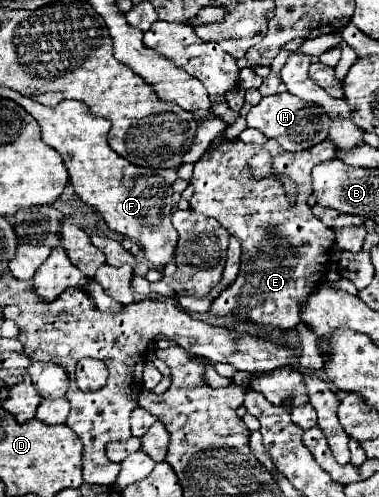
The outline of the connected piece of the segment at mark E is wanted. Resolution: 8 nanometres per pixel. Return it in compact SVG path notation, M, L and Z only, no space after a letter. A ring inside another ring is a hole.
M222 136L222 140L216 144L216 148L212 148L210 152L206 152L194 166L194 174L190 178L190 184L194 186L194 196L190 200L190 208L194 208L196 212L204 214L204 216L212 216L216 218L220 224L234 238L240 240L242 244L242 264L240 264L240 274L236 278L234 284L230 284L214 302L210 312L212 314L222 314L222 316L238 316L242 320L248 320L252 324L258 326L272 326L272 328L282 328L282 330L292 330L298 322L300 322L300 304L308 298L308 294L324 280L326 276L326 266L328 266L328 252L334 244L334 232L330 228L326 228L308 208L306 198L312 194L312 182L310 182L310 172L316 164L326 162L330 158L336 156L336 148L330 140L324 140L322 144L316 144L308 150L302 152L286 152L282 150L282 146L274 140L268 140L266 144L258 146L258 144L244 144L238 138L228 140L226 136ZM262 148L266 148L268 152L276 152L274 154L274 170L290 176L294 182L298 182L298 204L290 206L284 194L284 188L280 182L272 180L272 178L264 178L264 180L252 180L250 176L250 168L248 168L248 160L260 152Z

